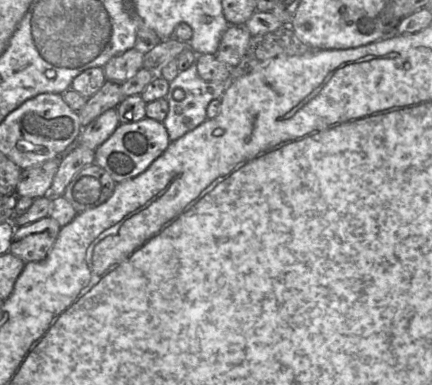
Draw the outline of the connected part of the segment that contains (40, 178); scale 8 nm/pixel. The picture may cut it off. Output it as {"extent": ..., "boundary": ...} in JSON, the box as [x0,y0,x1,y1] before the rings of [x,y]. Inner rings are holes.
{"extent":[16,157,61,199],"boundary":[[[57,157],[22,170],[16,194],[32,199],[50,195],[50,187],[59,168],[61,158]]]}

